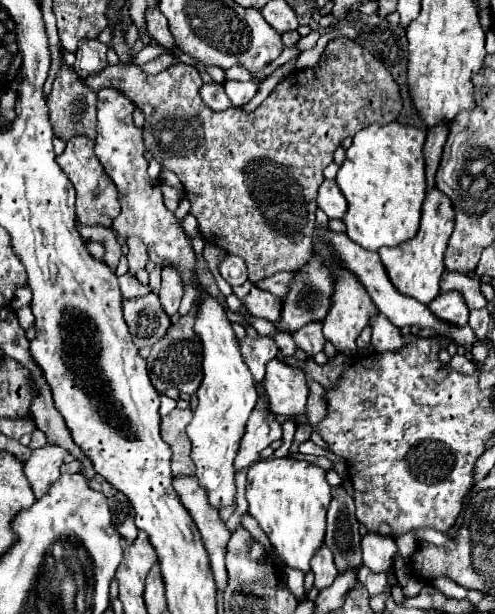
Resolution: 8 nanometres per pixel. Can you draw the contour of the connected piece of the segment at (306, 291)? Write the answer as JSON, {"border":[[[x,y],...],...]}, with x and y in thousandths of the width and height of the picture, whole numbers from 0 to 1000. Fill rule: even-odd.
{"border":[[[634,414],[626,430],[598,446],[586,479],[570,485],[570,521],[558,528],[566,537],[594,541],[622,524],[655,521],[667,502],[671,453],[651,423]]]}

